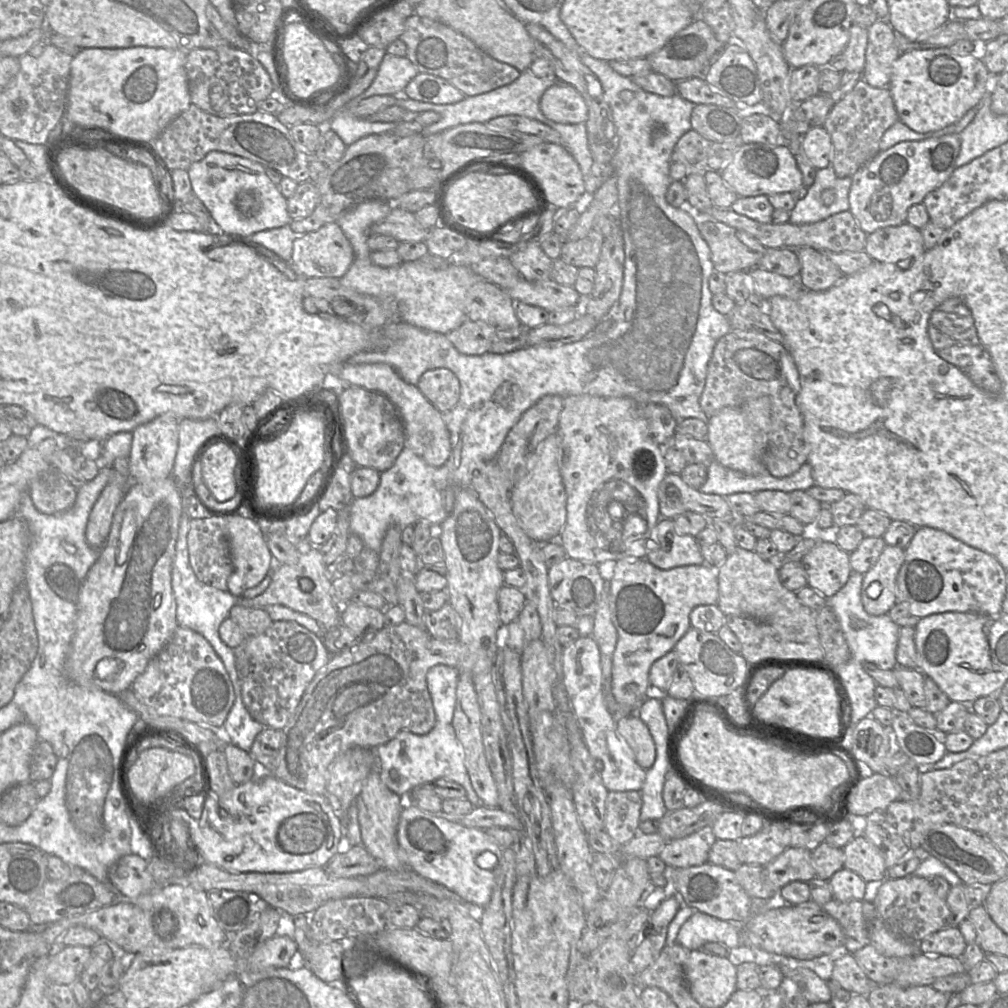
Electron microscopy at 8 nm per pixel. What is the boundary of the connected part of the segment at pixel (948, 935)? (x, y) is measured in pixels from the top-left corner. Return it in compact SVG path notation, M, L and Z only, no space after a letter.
M945 927L923 939L918 950L926 955L961 957L967 945L958 927Z

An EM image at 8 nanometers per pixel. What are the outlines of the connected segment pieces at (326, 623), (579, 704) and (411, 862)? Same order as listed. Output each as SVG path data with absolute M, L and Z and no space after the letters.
M307 538L295 541L299 551L296 564L281 564L274 571L267 589L254 598L239 598L238 604L248 608L265 608L269 605L283 605L294 611L303 613L316 620L324 629L331 629L341 623L340 609L333 602L331 587L333 575L323 560L319 547L312 545Z
M591 635L580 636L568 645L564 645L562 653L564 685L571 705L581 728L585 744L590 755L600 761L602 781L608 791L640 791L646 779L646 772L636 761L632 750L626 746L616 729L616 719L608 710L603 697L601 654L597 642Z
M406 804L400 814L396 838L399 848L406 853L406 869L446 887L470 905L484 908L489 903L496 883L496 875L494 871L480 868L475 860L483 852L491 852L497 857L499 867L502 864L504 849L485 830L467 828L439 814L425 812L414 804Z

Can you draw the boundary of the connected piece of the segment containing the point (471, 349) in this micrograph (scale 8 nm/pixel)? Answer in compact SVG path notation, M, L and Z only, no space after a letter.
M467 319L446 336L460 353L482 355L489 351L496 331L495 326L484 321Z

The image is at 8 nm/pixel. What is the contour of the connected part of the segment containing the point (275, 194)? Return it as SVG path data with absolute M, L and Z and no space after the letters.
M211 151L187 169L192 190L209 210L215 228L226 234L250 237L259 231L289 225L287 198L271 182L265 167L234 154Z

